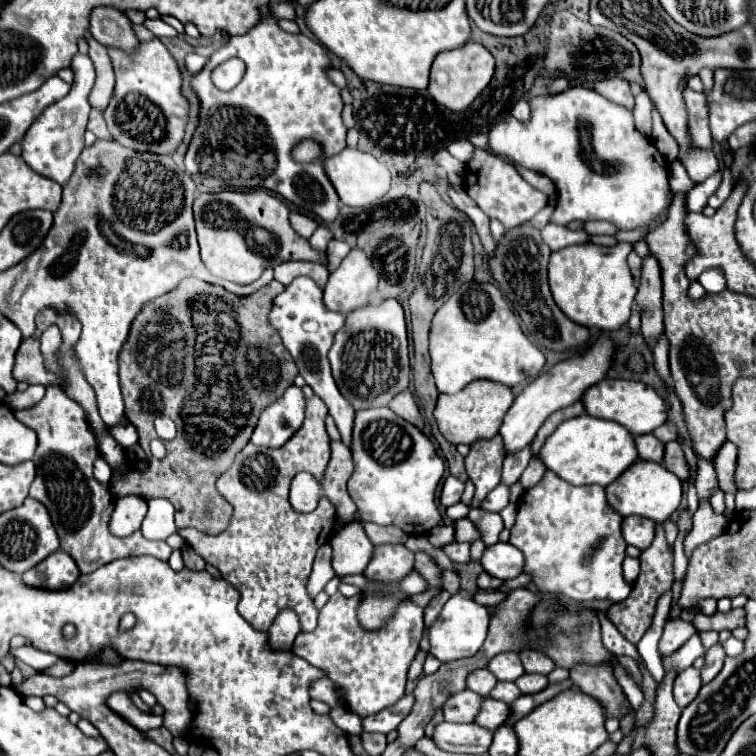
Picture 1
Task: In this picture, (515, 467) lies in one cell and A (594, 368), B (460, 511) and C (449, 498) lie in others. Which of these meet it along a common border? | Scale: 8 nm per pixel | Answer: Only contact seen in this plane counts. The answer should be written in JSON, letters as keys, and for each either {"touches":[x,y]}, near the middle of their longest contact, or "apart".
{"A":{"touches":[518,451]},"B":"apart","C":"apart"}

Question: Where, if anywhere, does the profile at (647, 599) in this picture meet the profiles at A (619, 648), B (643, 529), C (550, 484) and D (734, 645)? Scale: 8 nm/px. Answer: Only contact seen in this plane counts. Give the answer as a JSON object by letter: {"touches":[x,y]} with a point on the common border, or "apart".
{"A":{"touches":[618,631]},"B":{"touches":[651,540]},"C":{"touches":[626,597]},"D":"apart"}

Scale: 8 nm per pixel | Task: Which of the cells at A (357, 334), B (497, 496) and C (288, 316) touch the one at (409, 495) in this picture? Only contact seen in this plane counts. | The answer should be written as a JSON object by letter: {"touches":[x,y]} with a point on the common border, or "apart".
{"A":{"touches":[372,407]},"B":"apart","C":{"touches":[352,428]}}

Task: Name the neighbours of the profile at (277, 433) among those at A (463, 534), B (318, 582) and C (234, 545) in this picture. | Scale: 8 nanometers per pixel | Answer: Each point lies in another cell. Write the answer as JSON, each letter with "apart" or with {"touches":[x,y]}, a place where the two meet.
{"A":"apart","B":"apart","C":{"touches":[289,438]}}

